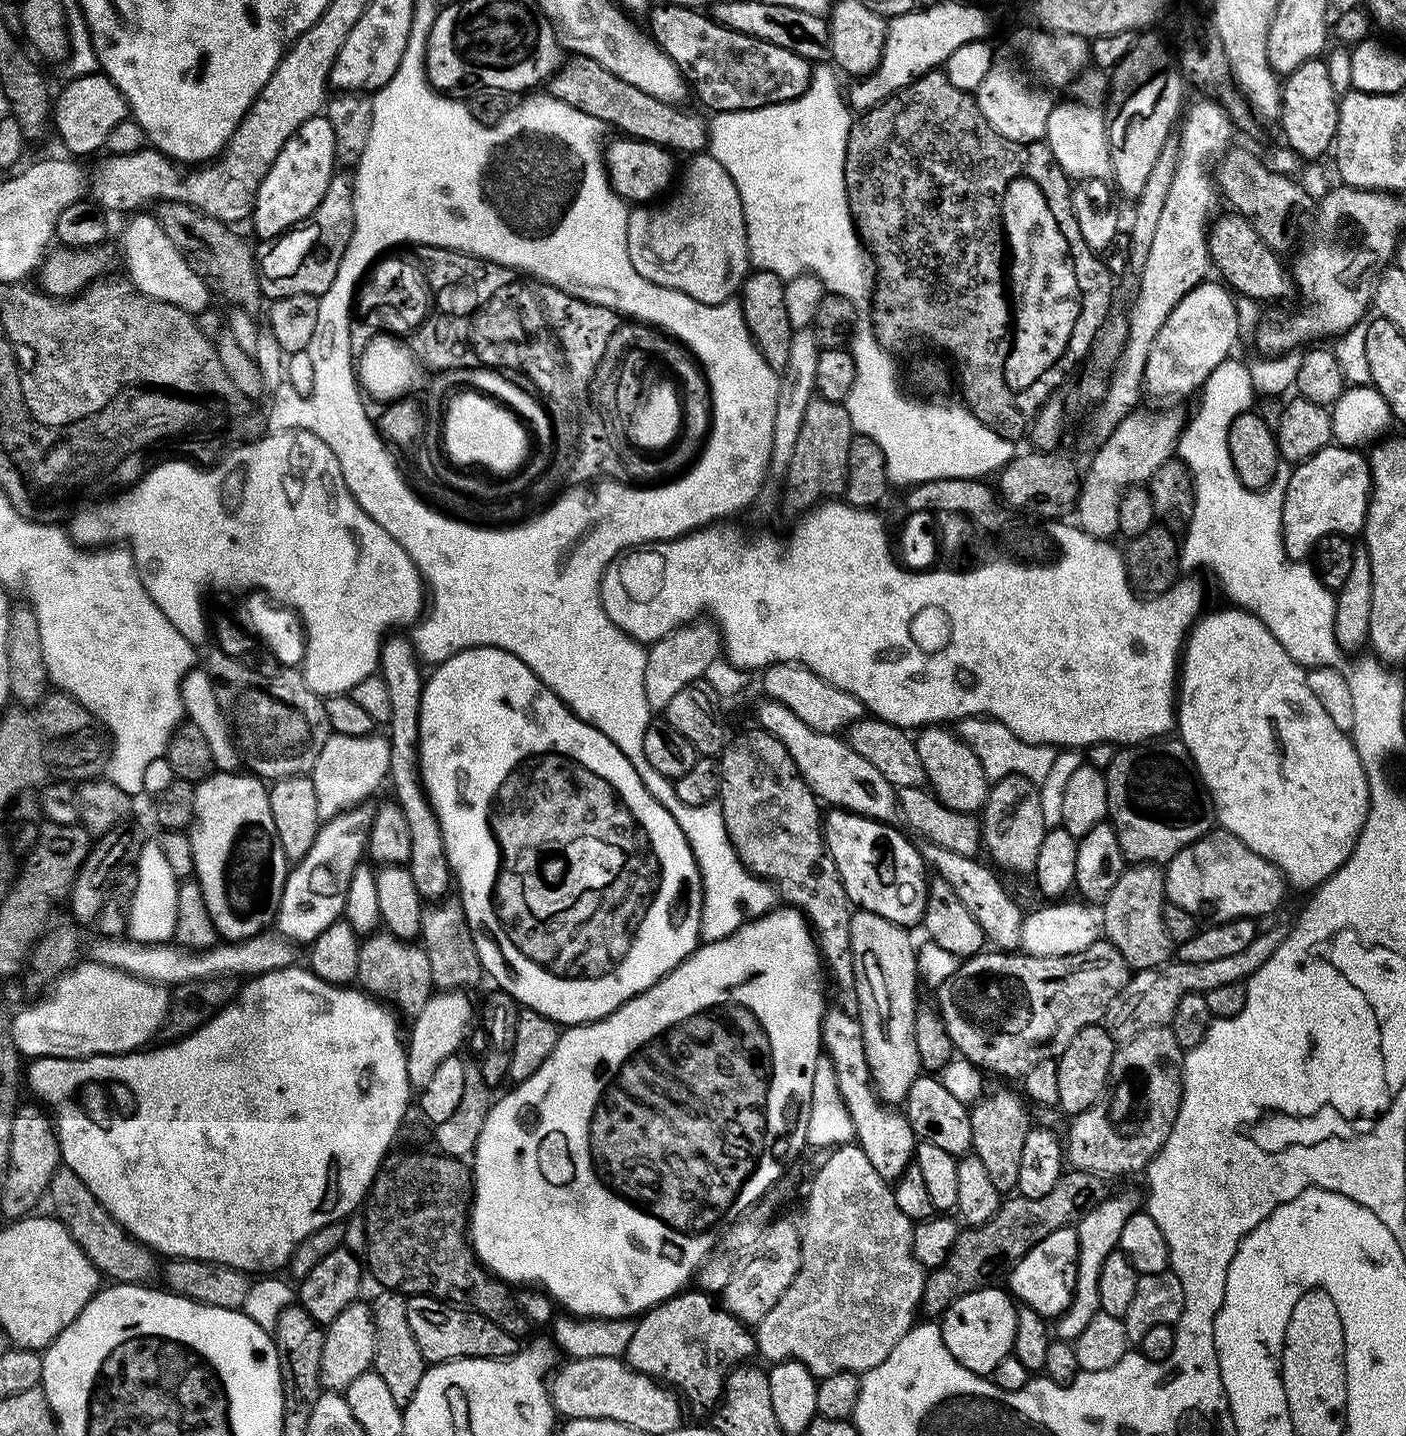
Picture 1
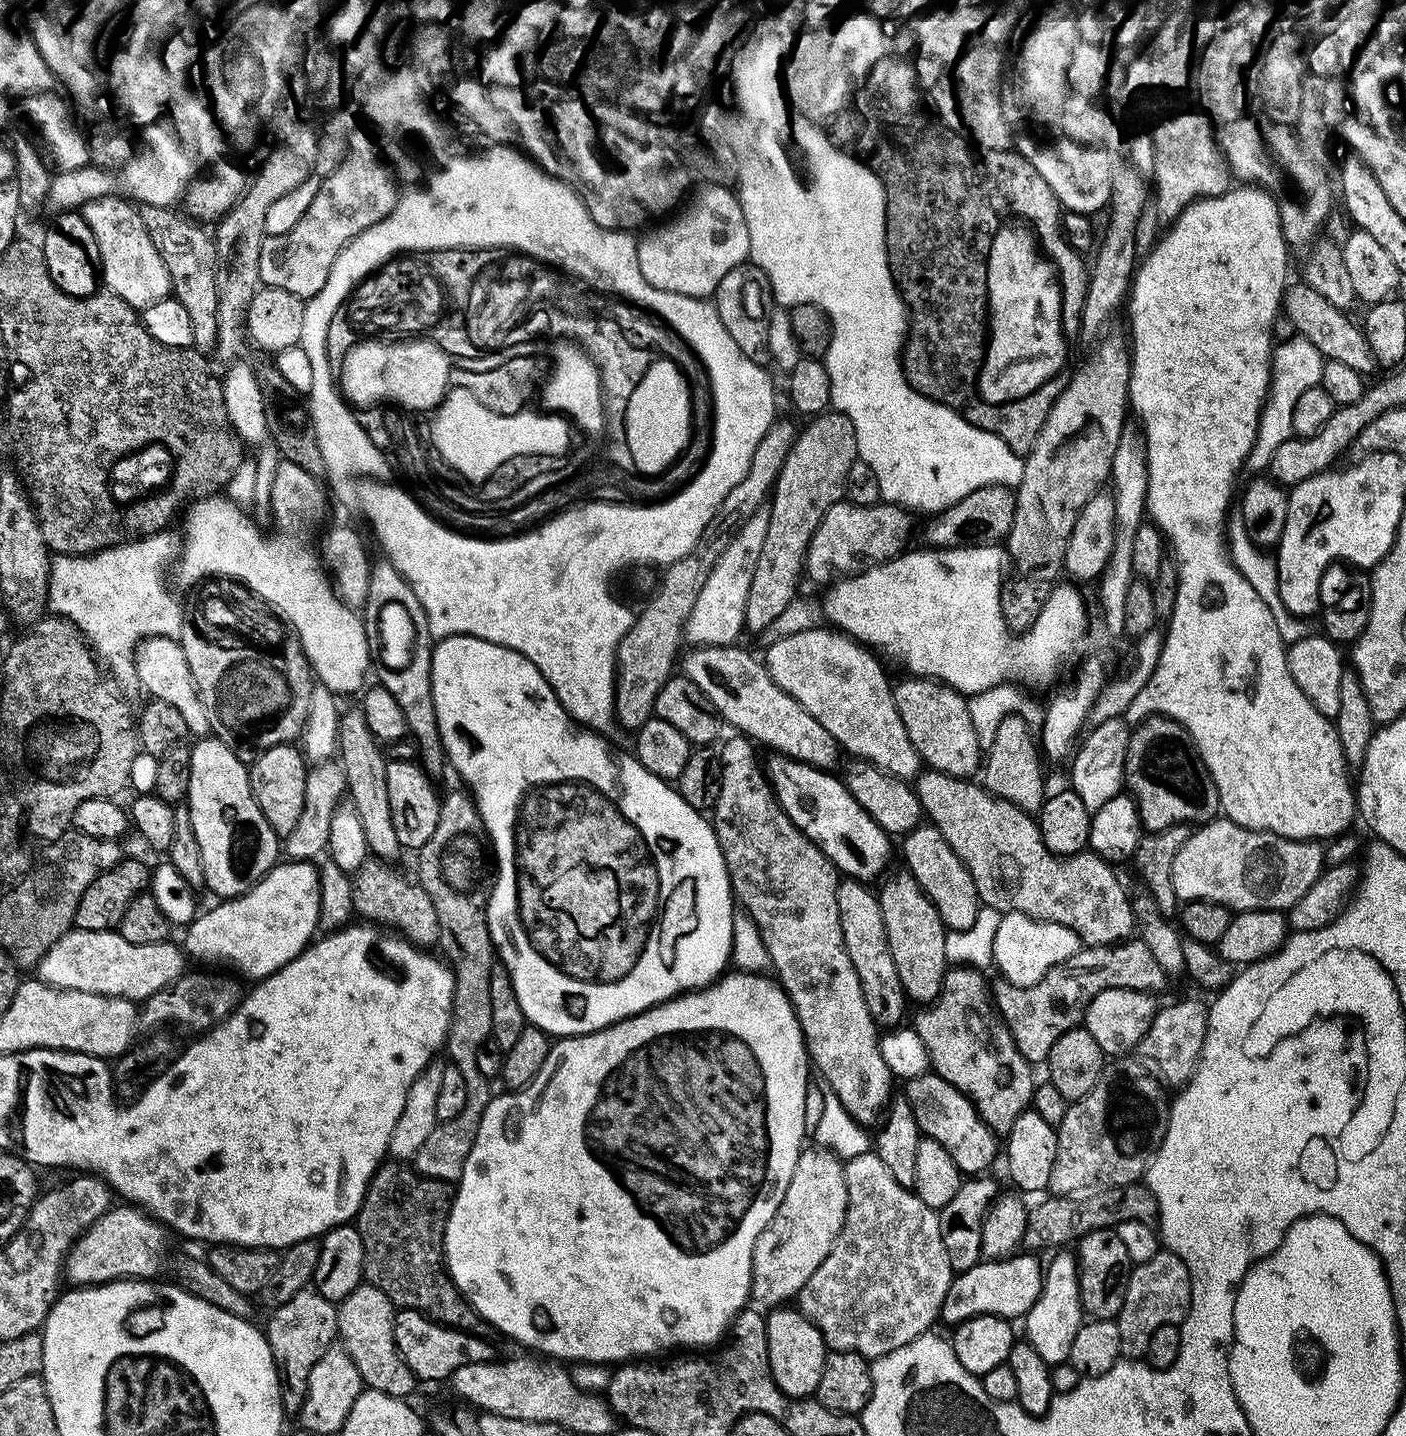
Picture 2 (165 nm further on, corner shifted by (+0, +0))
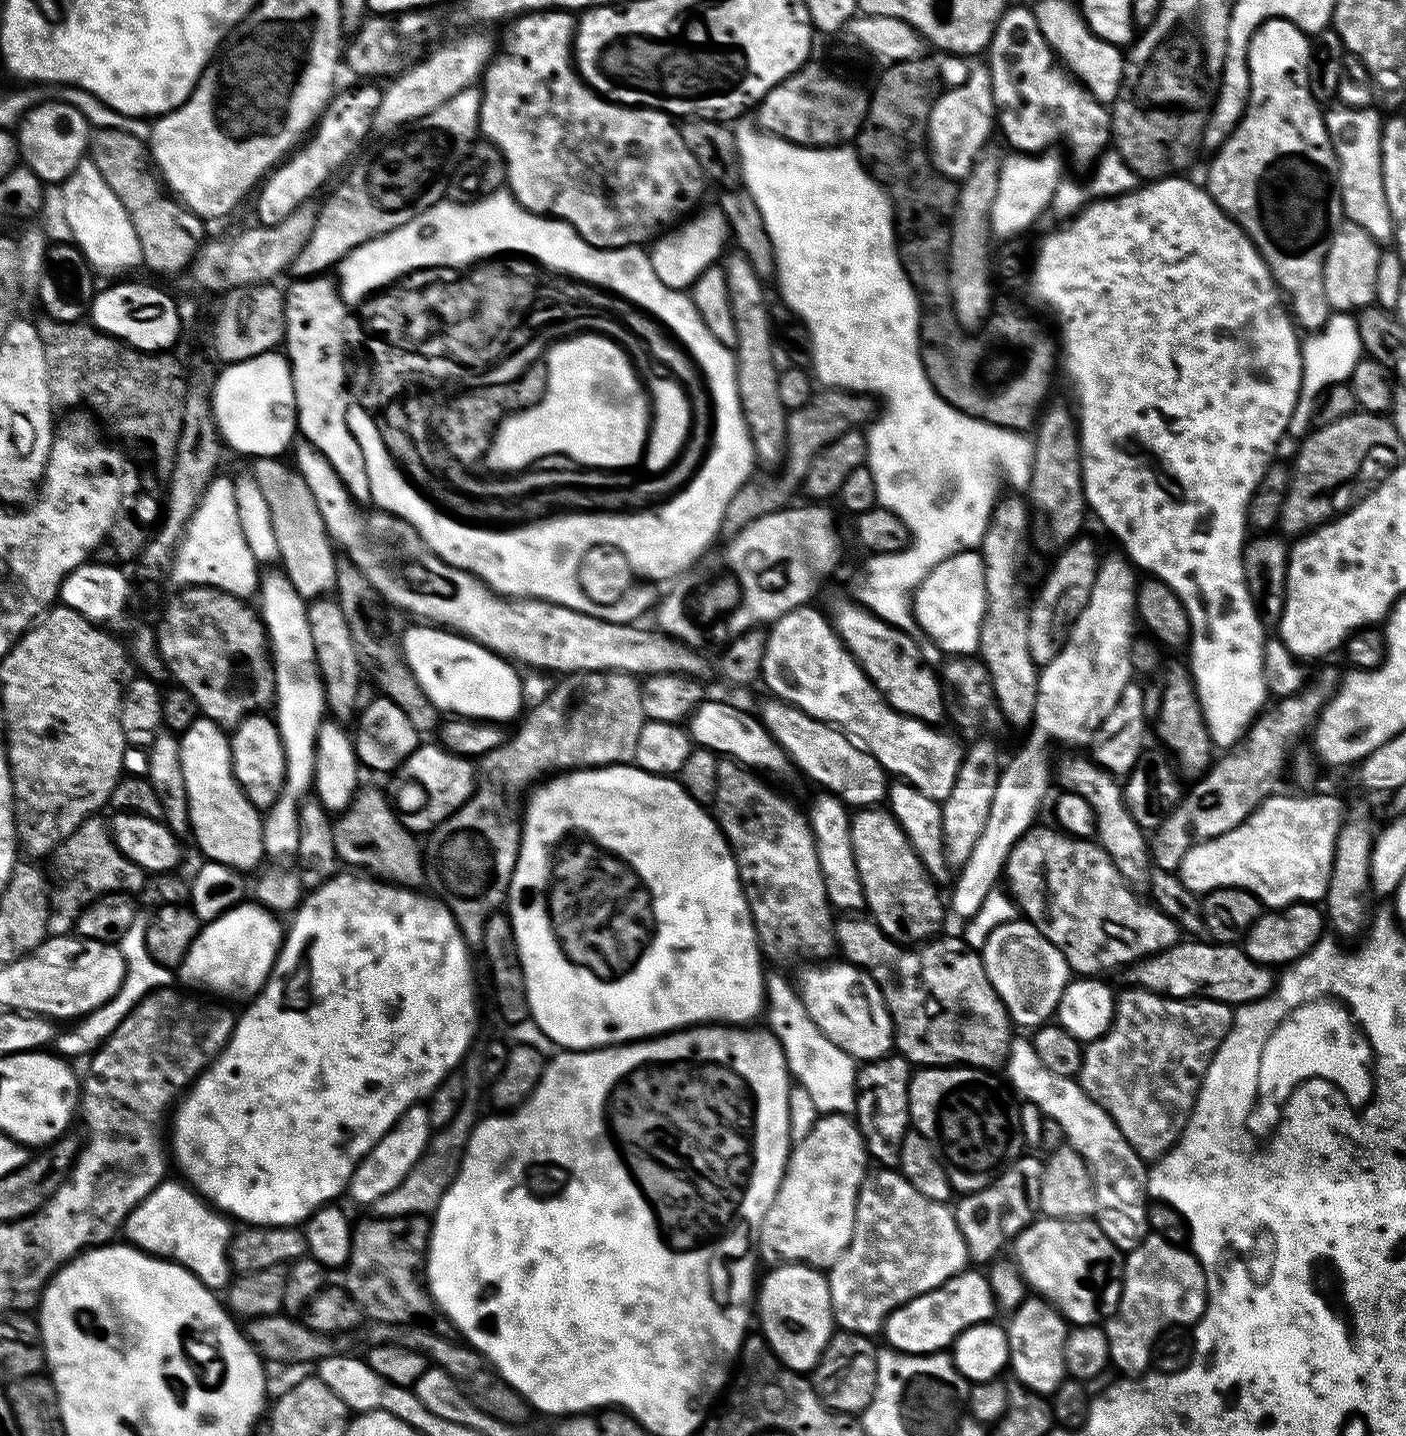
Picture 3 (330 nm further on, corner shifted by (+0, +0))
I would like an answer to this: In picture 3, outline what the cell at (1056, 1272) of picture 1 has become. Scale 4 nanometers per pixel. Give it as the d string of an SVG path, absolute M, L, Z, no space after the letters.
M965 1270L946 1281L942 1287L906 1302L901 1308L895 1308L882 1329L882 1336L888 1339L887 1347L910 1356L936 1354L955 1344L956 1338L967 1328L991 1321L998 1307L989 1277L972 1271Z

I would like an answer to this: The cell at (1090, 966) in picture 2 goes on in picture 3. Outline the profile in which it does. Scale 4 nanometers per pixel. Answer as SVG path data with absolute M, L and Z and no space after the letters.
M1188 938L1183 942L1177 942L1170 948L1164 948L1155 956L1145 956L1143 960L1137 960L1123 969L1124 976L1128 979L1129 985L1144 988L1148 992L1158 992L1162 996L1179 996L1181 998L1203 998L1206 1000L1217 1000L1229 1006L1248 1004L1253 1000L1261 1000L1274 987L1273 969L1263 964L1256 964L1252 961L1243 947L1236 944L1199 944L1199 939Z

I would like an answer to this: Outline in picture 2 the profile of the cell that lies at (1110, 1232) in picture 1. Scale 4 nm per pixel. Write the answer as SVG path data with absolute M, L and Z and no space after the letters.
M1060 1250L1044 1268L1044 1285L1038 1294L1038 1302L1022 1318L1024 1324L1023 1339L1049 1366L1065 1363L1071 1354L1071 1343L1086 1320L1086 1313L1080 1301L1080 1283L1076 1273L1076 1258L1071 1251Z

